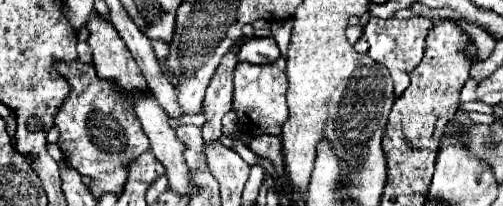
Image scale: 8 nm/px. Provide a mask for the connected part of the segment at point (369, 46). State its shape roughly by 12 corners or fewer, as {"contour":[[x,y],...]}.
{"contour":[[426,17],[370,19],[354,43],[390,71],[394,93],[424,55]]}

